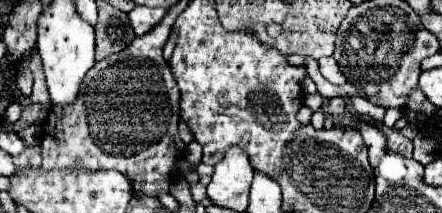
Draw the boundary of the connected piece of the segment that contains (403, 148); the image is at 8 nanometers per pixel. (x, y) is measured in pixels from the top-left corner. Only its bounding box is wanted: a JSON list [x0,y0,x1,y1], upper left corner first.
[387,130,413,158]

